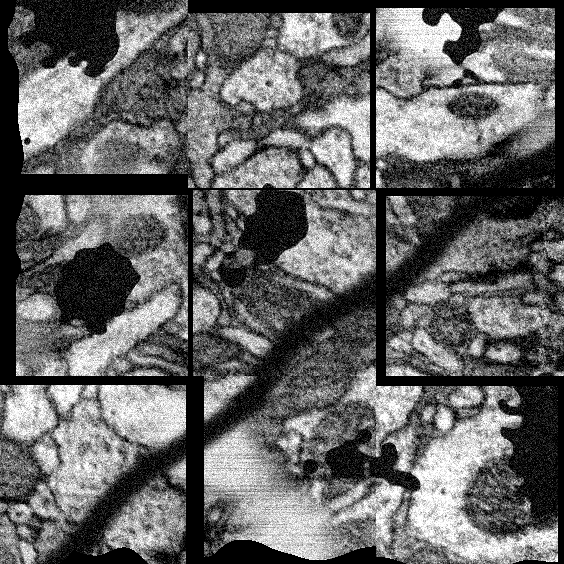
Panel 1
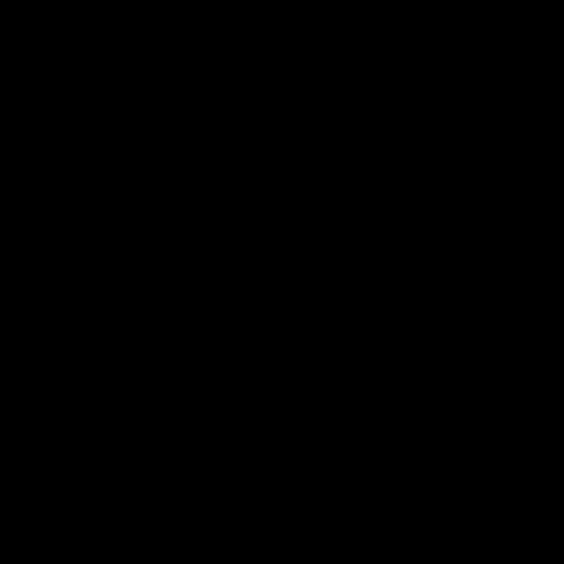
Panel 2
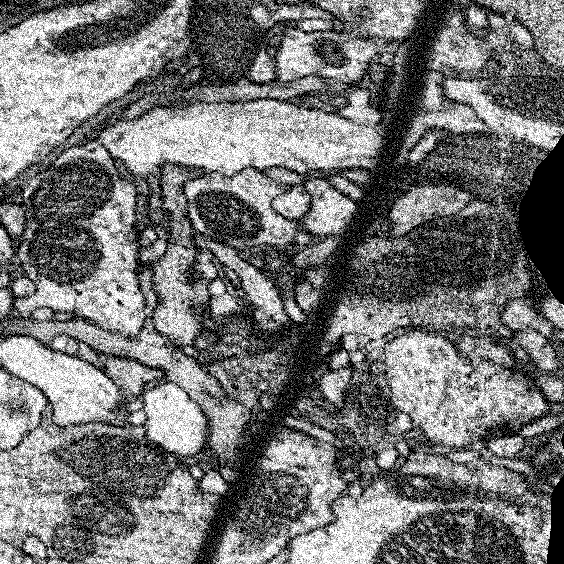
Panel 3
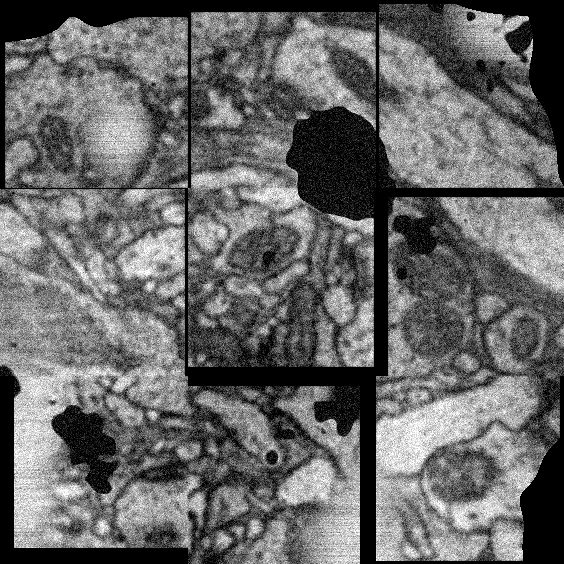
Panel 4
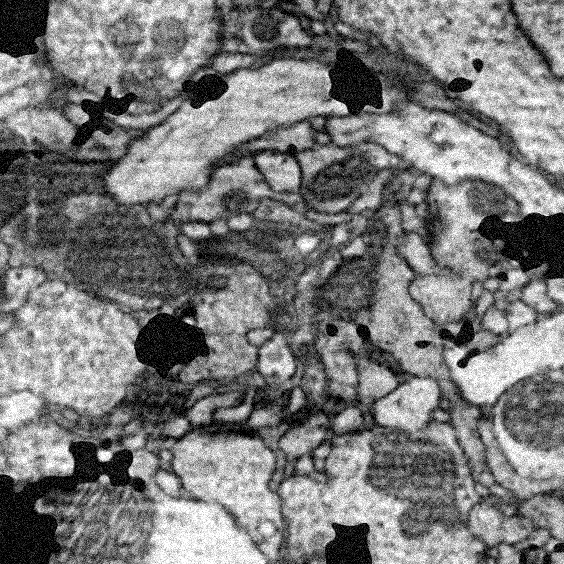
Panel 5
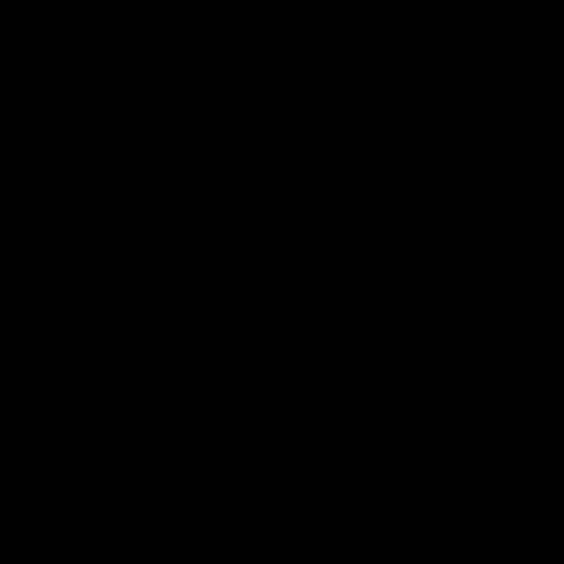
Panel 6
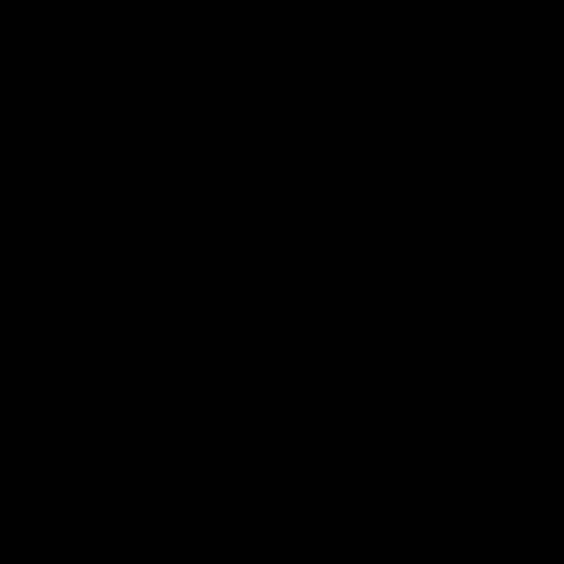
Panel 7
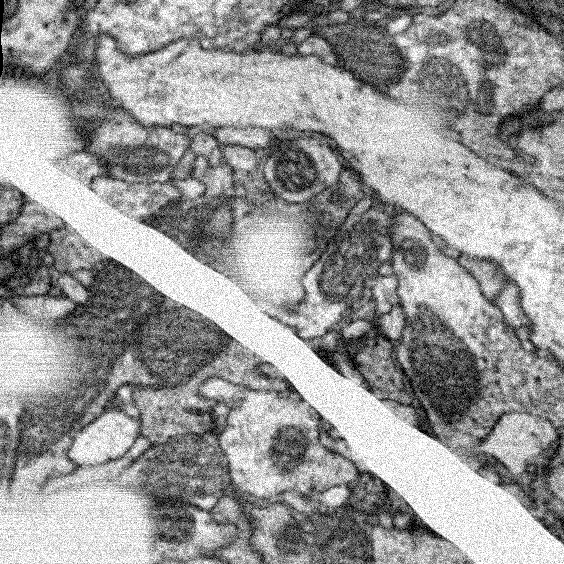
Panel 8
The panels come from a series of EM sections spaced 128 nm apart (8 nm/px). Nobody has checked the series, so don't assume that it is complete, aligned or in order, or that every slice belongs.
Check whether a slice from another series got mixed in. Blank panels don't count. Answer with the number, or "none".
none

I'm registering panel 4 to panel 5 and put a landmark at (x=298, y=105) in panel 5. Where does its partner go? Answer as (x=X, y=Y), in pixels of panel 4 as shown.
(x=231, y=187)

